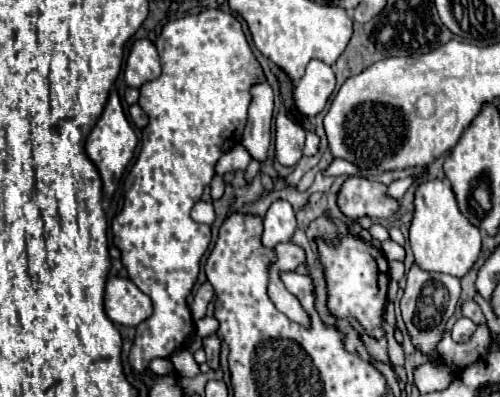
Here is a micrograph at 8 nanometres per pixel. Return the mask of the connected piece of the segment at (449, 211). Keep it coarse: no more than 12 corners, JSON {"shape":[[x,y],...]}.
{"shape":[[448,180],[416,190],[410,246],[422,270],[456,278],[480,256],[480,230]]}

